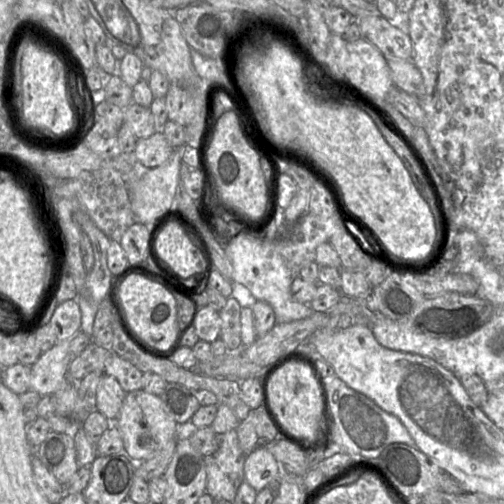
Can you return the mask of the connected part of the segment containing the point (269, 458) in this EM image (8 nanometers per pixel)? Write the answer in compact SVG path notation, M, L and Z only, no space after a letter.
M258 448L245 456L244 462L244 481L254 488L257 492L268 487L279 474L289 474L284 472L282 466L275 459L268 448Z

